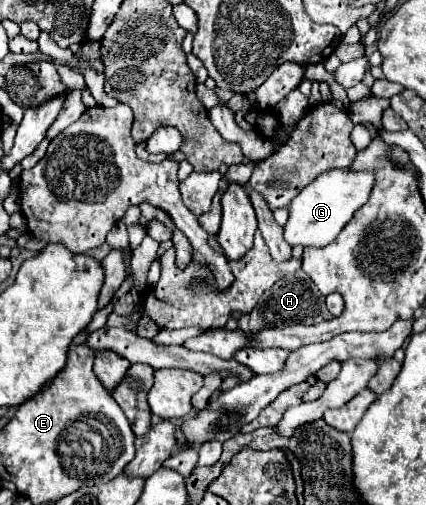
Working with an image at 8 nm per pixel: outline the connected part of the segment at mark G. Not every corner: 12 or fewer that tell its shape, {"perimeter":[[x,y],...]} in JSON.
{"perimeter":[[331,168],[289,204],[285,240],[329,244],[369,200],[373,172]]}

